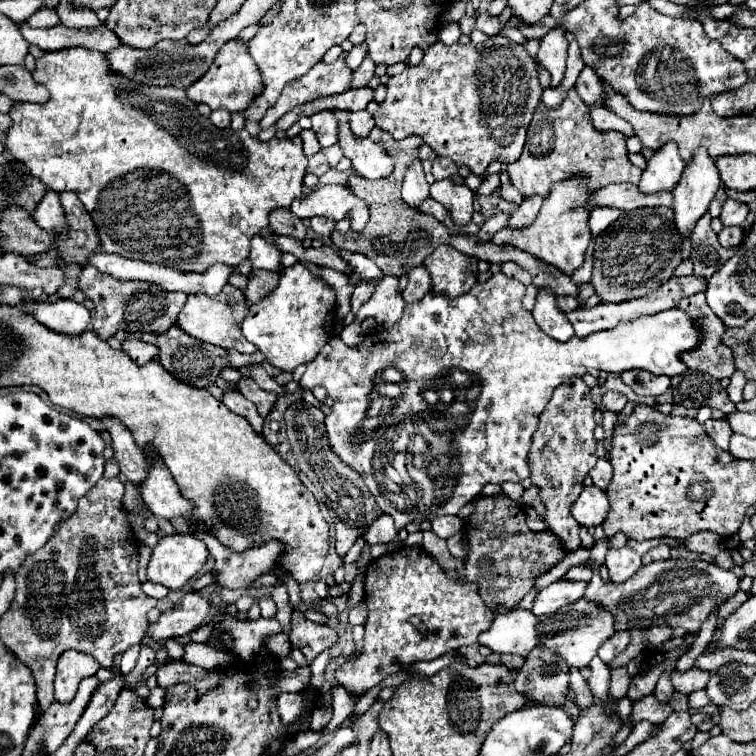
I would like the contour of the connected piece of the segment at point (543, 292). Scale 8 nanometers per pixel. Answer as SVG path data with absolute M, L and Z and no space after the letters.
M540 288L538 296L536 296L536 304L534 304L534 320L536 324L554 340L566 342L572 338L572 324L568 324L568 320L564 320L564 312L558 308L556 304L556 296L552 296L552 292L548 292L548 288Z

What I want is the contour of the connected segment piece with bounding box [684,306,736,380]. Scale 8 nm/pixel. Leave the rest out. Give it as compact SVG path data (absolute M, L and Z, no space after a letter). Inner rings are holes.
M690 306L690 310L686 312L692 316L692 320L696 320L696 328L704 332L704 340L700 342L700 348L694 348L692 352L684 354L684 362L688 364L688 368L706 372L716 380L730 378L736 366L732 350L722 344L722 334L726 332L726 326L710 308Z

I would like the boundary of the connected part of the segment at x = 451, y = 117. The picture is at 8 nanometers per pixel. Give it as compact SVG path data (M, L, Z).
M496 34L484 44L438 44L428 46L424 58L416 66L406 66L402 74L396 74L388 82L386 100L376 110L376 126L396 140L410 134L422 136L422 140L444 158L450 158L458 166L468 166L474 174L484 174L490 162L510 164L522 154L526 142L526 130L530 120L542 102L542 86L538 80L538 62L526 52L522 44Z

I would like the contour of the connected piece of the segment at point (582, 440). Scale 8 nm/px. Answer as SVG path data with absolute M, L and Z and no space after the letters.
M572 378L560 388L556 388L552 400L546 404L540 414L538 430L532 436L532 450L528 454L528 468L532 484L540 486L540 498L546 504L546 522L548 530L552 530L562 542L566 550L574 550L580 546L576 520L570 516L570 504L578 498L582 490L584 476L594 468L596 456L596 440L594 428L596 422L592 418L596 406L590 398L590 388L582 382L582 378Z

